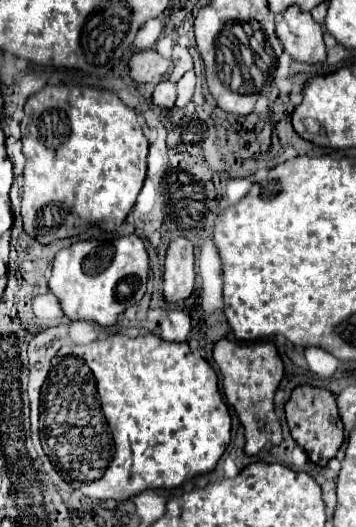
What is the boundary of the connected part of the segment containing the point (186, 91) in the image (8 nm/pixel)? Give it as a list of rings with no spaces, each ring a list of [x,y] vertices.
[[[188,71],[188,73],[178,81],[178,99],[176,99],[176,107],[184,107],[184,105],[192,99],[194,87],[196,87],[196,75],[194,75],[194,71]]]

